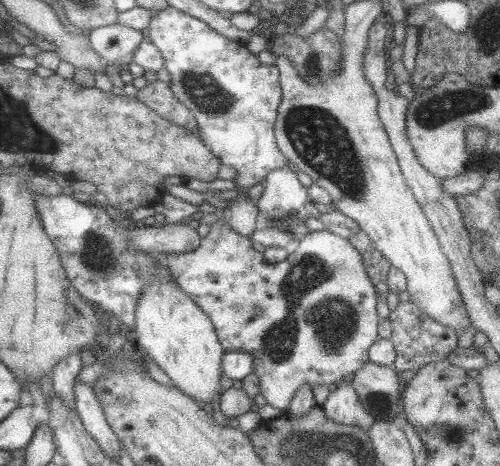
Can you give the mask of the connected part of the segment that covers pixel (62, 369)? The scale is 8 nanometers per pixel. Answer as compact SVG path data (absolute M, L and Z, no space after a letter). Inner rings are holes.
M74 352L73 355L60 361L54 369L52 379L58 396L64 398L68 409L78 410L78 395L76 395L76 384L78 376L82 373L84 365L89 361L86 353Z

